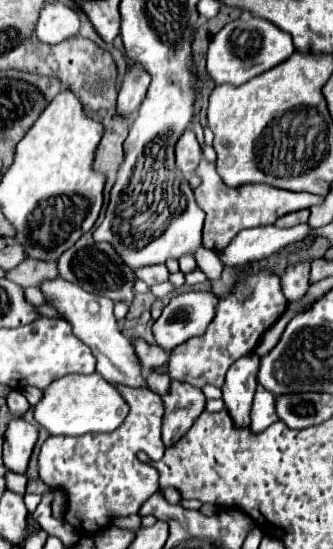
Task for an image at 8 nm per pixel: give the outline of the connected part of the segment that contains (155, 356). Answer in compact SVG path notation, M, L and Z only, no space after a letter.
M135 340L133 346L135 346L135 352L137 352L139 360L141 360L143 370L155 370L155 368L163 366L167 362L167 358L169 358L163 350L159 350L159 346L147 344L145 340Z

